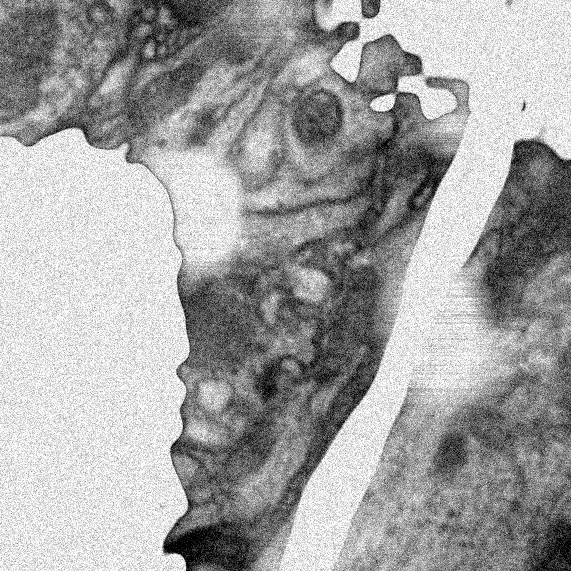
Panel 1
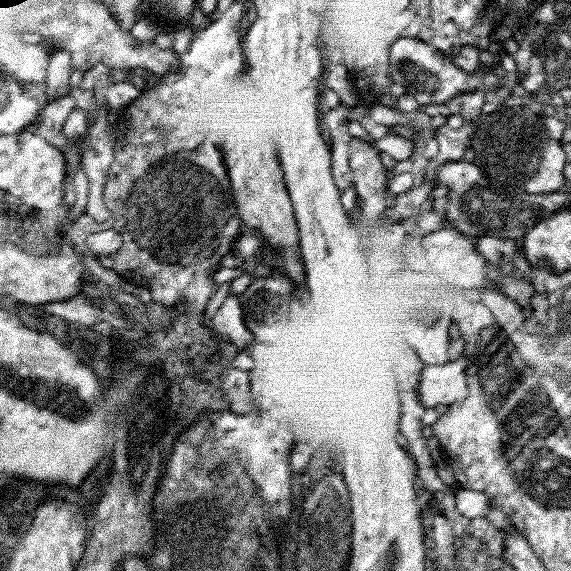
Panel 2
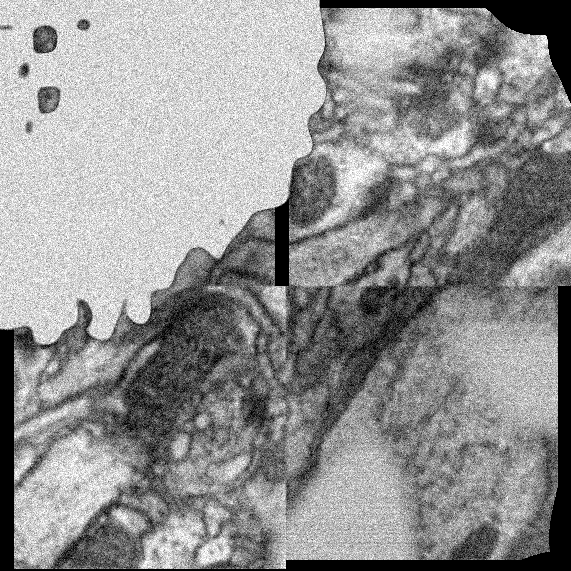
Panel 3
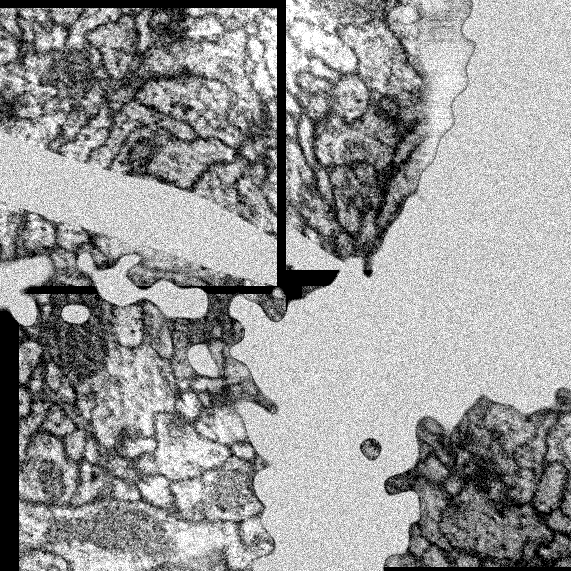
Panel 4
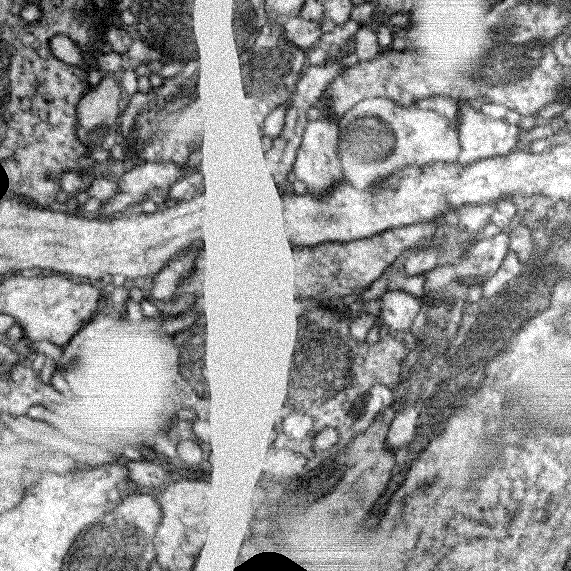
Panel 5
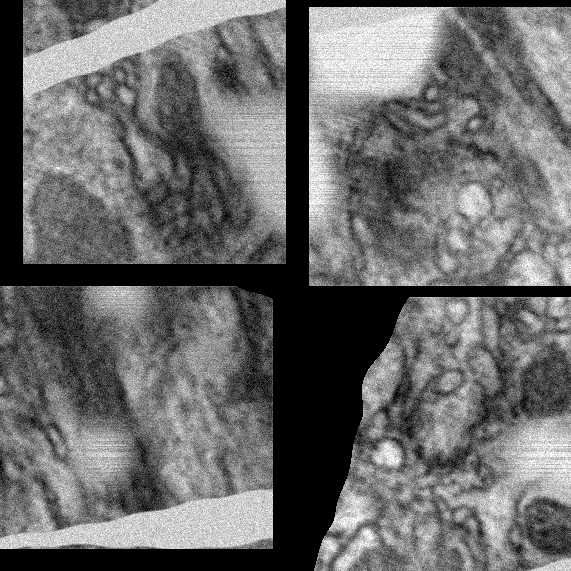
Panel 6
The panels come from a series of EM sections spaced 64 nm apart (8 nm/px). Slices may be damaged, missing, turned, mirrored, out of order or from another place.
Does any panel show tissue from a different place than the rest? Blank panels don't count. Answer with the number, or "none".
4

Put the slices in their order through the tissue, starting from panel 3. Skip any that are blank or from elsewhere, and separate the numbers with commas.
3, 6, 1, 5, 2

